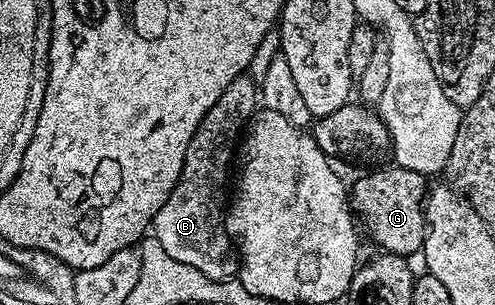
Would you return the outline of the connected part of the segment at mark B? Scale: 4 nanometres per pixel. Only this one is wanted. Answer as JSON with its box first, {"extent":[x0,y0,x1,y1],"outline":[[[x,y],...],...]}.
{"extent":[153,75,257,282],"outline":[[[241,75],[225,86],[221,98],[217,98],[209,114],[201,118],[201,126],[197,126],[189,150],[185,150],[181,178],[177,178],[173,194],[165,198],[165,206],[157,210],[153,221],[156,245],[165,250],[169,258],[177,258],[177,262],[189,266],[204,280],[231,282],[239,270],[239,254],[225,223],[223,187],[231,168],[231,143],[240,139],[256,111],[257,84],[250,75]]]}

